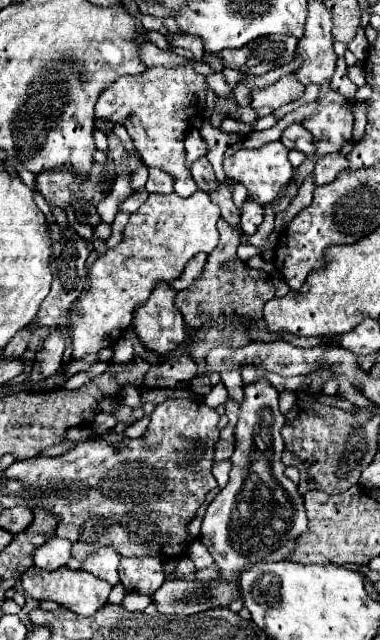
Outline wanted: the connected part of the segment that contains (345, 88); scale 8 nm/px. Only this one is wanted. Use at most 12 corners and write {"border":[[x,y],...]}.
{"border":[[339,55],[331,87],[353,97],[357,85],[347,79],[347,63]]}

